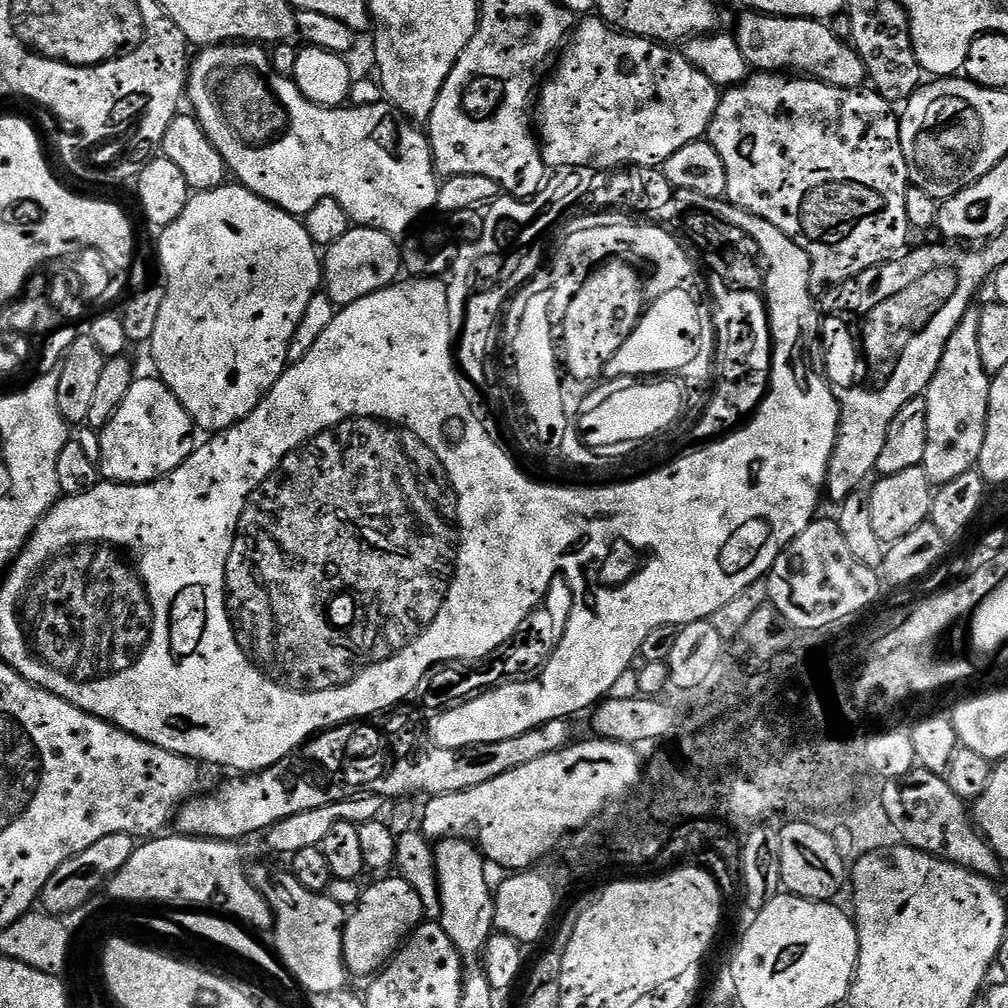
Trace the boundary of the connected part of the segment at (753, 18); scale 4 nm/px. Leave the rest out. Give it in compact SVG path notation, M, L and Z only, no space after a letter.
M751 10L741 13L736 20L734 35L749 69L781 74L791 70L835 88L859 88L865 83L862 58L851 43L838 38L825 21L808 20L804 16L767 16L765 12Z

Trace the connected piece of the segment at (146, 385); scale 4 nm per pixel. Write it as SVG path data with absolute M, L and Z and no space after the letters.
M158 378L133 379L122 406L99 433L98 467L105 481L117 484L147 484L169 476L192 455L194 425L190 414Z

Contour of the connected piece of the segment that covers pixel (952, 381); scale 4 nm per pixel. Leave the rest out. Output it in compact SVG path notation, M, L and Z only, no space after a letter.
M973 306L958 322L942 362L928 383L924 396L926 402L926 454L923 468L926 478L933 486L949 484L954 478L973 471L979 465L982 442L986 438L988 421L988 395L990 394L990 374L982 366L982 350L978 346L981 309Z

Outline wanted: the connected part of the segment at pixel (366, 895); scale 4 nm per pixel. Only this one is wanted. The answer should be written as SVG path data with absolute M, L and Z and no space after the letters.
M392 875L377 879L380 881L369 888L365 887L360 893L360 903L351 909L347 917L344 926L344 965L353 977L375 976L396 955L412 929L419 928L425 919L422 898L418 898L414 886L399 875Z

